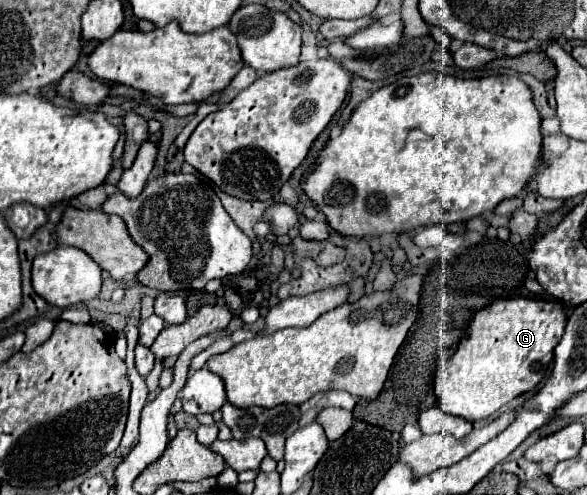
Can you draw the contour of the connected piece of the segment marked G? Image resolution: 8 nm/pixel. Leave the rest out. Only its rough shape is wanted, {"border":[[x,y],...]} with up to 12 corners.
{"border":[[521,296],[477,312],[439,354],[421,432],[463,438],[539,386],[563,304]]}

